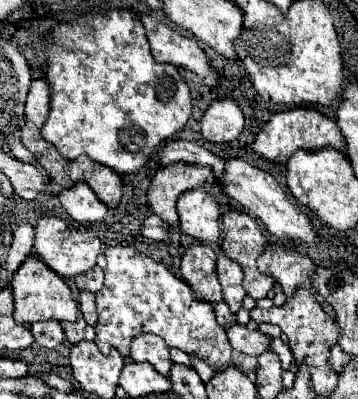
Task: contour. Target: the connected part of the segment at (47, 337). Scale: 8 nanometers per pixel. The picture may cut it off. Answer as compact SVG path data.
M39 321L39 323L33 323L31 325L31 333L33 333L35 343L39 343L45 349L55 349L65 339L63 327L57 321Z

